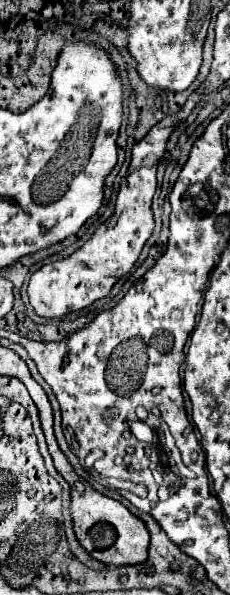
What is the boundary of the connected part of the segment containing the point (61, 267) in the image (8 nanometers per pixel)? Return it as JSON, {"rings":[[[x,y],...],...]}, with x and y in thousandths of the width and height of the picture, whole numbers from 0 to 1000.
{"rings":[[[783,185],[757,195],[713,198],[687,212],[670,212],[643,229],[626,229],[574,252],[574,272],[557,282],[548,313],[513,319],[513,336],[496,350],[496,363],[478,366],[461,387],[400,393],[400,400],[304,434],[261,440],[191,444],[157,454],[122,474],[122,497],[148,524],[191,534],[270,534],[287,524],[330,524],[400,508],[478,494],[487,481],[591,444],[635,403],[670,387],[661,366],[661,329],[678,323],[678,279],[704,259],[722,255],[722,239],[748,218],[817,198],[826,188]]]}

